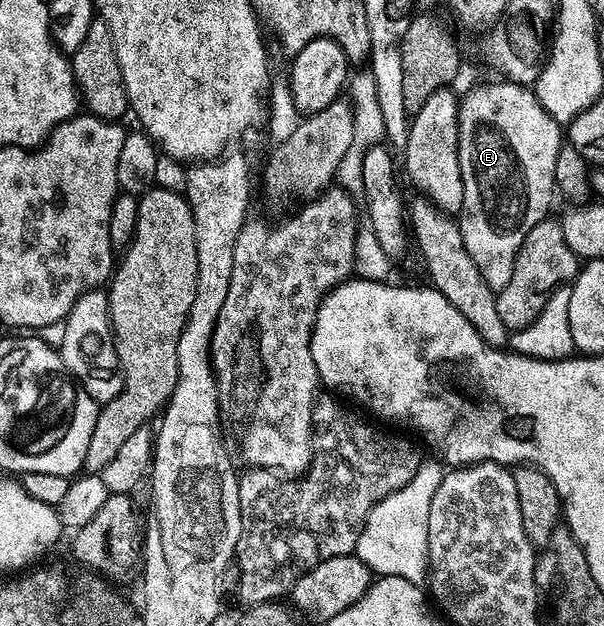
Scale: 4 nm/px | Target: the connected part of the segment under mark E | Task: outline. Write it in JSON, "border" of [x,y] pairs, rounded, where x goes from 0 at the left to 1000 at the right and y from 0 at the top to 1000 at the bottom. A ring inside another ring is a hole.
{"border":[[[818,133],[825,136],[791,136],[786,142],[773,145],[758,161],[758,265],[762,267],[762,286],[765,288],[765,327],[755,342],[755,361],[763,393],[772,399],[785,425],[791,428],[791,438],[798,450],[813,465],[833,462],[841,452],[848,436],[851,414],[858,406],[858,396],[868,388],[868,375],[887,363],[887,356],[906,351],[911,334],[911,307],[919,307],[917,273],[924,240],[934,232],[934,212],[927,208],[925,195],[919,193],[897,174],[896,166],[882,147],[869,134]]]}

